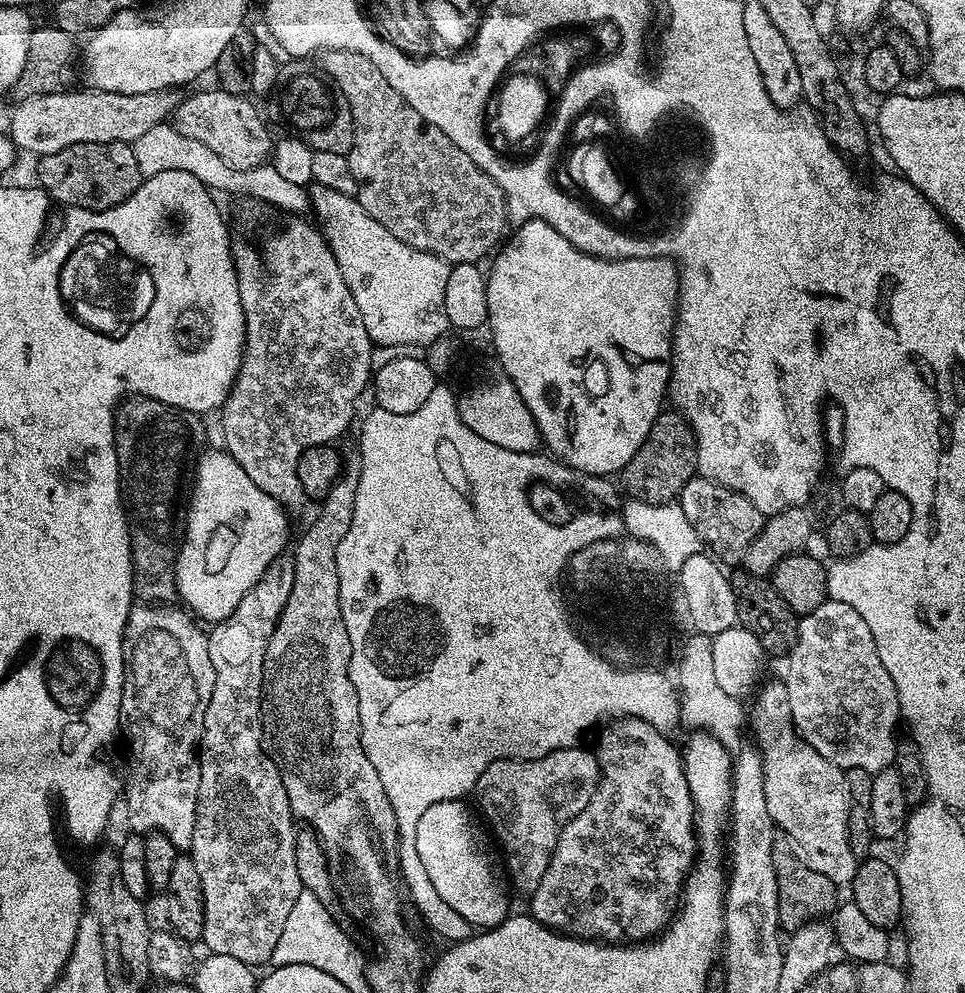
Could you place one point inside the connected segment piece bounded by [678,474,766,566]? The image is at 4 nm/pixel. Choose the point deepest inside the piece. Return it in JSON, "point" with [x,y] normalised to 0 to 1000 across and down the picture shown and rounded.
{"point":[752,526]}

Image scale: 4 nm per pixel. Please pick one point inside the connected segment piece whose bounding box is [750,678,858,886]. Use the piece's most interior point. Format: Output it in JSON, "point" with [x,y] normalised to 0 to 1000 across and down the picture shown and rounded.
{"point":[837,806]}

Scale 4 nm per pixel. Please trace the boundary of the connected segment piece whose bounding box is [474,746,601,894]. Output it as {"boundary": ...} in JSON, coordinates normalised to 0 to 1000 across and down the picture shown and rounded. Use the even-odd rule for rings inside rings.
{"boundary":[[[601,752],[579,753],[552,765],[513,765],[491,787],[491,799],[493,798],[493,806],[497,809],[497,818],[506,825],[505,833],[509,841],[518,845],[518,854],[526,869],[525,885],[532,895],[535,893],[543,900],[550,900],[558,888],[562,888],[562,880],[566,880],[566,872],[570,872],[570,864],[574,860],[581,834],[611,808],[622,789],[622,769],[618,766],[617,756],[609,754],[608,757]]]}

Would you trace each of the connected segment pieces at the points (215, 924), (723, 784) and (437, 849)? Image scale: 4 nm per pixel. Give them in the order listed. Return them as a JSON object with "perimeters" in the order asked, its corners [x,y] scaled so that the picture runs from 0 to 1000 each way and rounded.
{"perimeters":[[[[291,558],[283,568],[276,570],[272,582],[247,606],[242,618],[227,625],[221,636],[215,637],[218,667],[222,671],[222,699],[218,699],[218,711],[213,711],[211,734],[207,744],[207,791],[203,805],[203,827],[197,861],[205,872],[205,884],[209,884],[211,901],[211,941],[209,951],[219,962],[234,961],[234,965],[247,965],[258,973],[278,971],[282,966],[296,924],[301,916],[311,909],[313,891],[307,871],[307,839],[303,834],[305,823],[301,816],[301,804],[296,804],[296,792],[286,774],[286,768],[274,755],[272,735],[272,703],[274,702],[274,668],[276,655],[286,627],[290,624],[301,594],[305,594],[306,563]]],[[[718,736],[717,741],[707,749],[709,778],[715,792],[717,808],[721,811],[721,836],[724,845],[734,854],[746,850],[746,837],[752,834],[752,819],[756,814],[756,791],[759,789],[759,768],[755,756],[748,752],[734,737]]],[[[480,805],[450,808],[450,812],[433,824],[431,859],[437,864],[437,872],[441,872],[441,880],[458,908],[462,908],[466,916],[475,916],[490,936],[505,937],[526,925],[527,895],[523,879],[514,875],[514,866],[506,851],[507,839],[489,830],[489,822],[481,809]]]]}

